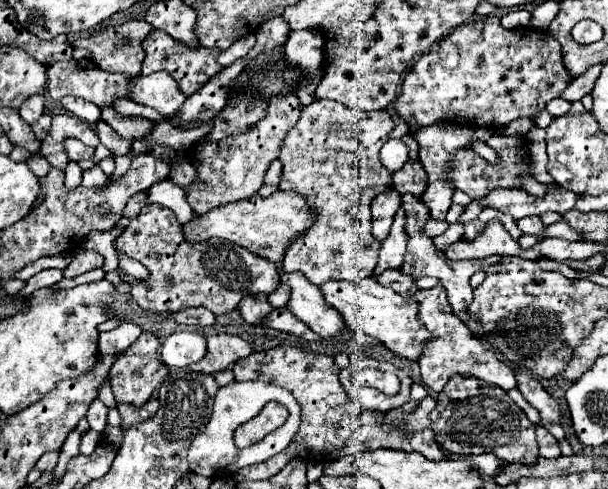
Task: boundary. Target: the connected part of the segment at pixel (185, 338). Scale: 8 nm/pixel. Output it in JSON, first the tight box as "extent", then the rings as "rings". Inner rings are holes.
{"extent":[162,333,206,367],"rings":[[[174,333],[162,343],[162,363],[168,367],[186,367],[202,361],[206,355],[206,339],[198,333]]]}

